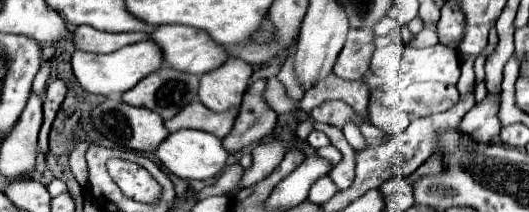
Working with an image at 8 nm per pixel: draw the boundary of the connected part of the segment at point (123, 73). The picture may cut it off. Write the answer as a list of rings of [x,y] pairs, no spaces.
[[[153,41],[125,45],[121,47],[121,51],[113,51],[113,53],[73,51],[71,57],[71,67],[79,85],[87,93],[95,93],[95,95],[121,95],[129,87],[133,87],[141,77],[149,75],[149,71],[157,71],[159,65],[161,65],[161,51],[153,47]]]

